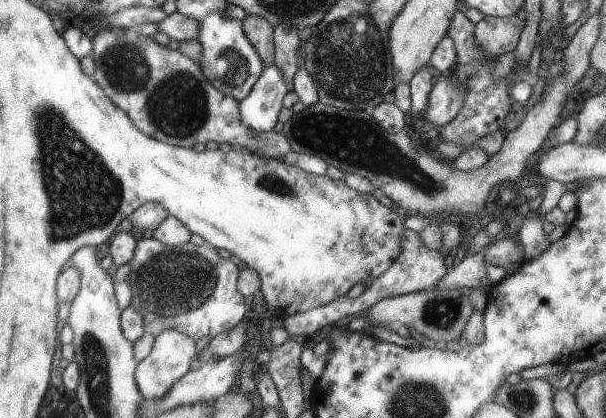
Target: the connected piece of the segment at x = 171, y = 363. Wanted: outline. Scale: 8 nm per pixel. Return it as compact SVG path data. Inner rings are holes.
M172 329L159 332L154 337L150 352L135 366L134 382L143 398L148 400L162 398L171 384L189 371L196 352L194 341L190 337Z

